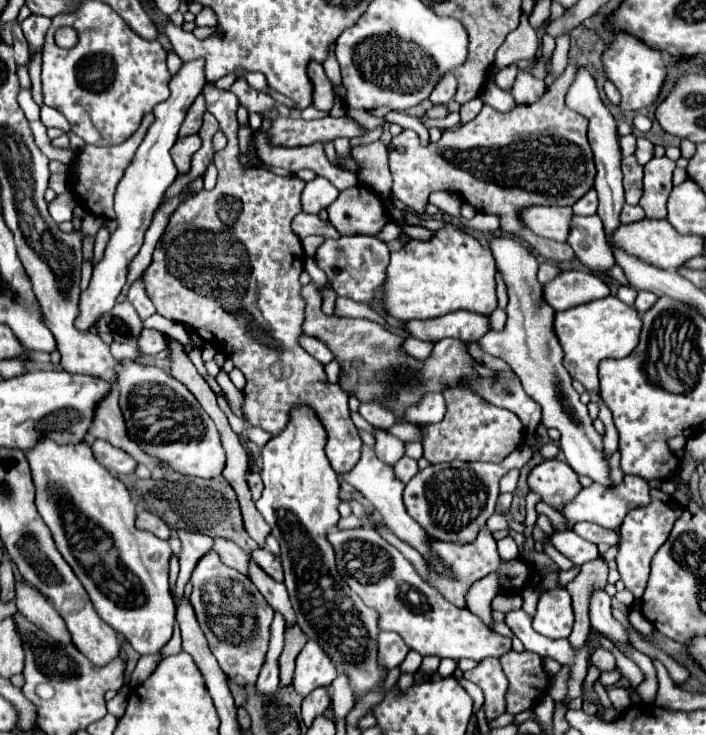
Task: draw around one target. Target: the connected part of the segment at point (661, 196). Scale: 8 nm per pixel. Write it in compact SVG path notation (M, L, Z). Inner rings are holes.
M652 158L644 166L644 194L640 206L646 212L646 218L664 220L666 218L666 200L672 190L672 170L676 162L664 158Z

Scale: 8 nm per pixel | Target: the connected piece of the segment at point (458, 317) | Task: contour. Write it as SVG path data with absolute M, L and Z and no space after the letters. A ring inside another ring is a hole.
M450 312L432 320L410 320L404 324L404 332L418 340L438 342L440 338L458 338L462 342L476 342L488 332L488 318L472 312Z

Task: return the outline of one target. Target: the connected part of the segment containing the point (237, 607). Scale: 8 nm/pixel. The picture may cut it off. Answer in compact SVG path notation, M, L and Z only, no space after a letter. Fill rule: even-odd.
M208 552L198 560L192 572L192 584L194 590L190 594L190 602L194 606L198 624L220 668L234 684L252 686L266 660L270 622L274 610L268 606L266 598L252 584L252 580L246 574L240 574L238 570L224 566L216 552ZM202 598L216 598L216 600L202 600ZM240 616L242 616L242 626L240 626Z

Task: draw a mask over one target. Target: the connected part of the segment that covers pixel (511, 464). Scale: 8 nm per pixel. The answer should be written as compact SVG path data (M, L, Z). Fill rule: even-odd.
M530 446L516 448L504 462L462 462L452 460L444 464L430 464L426 470L420 470L404 488L404 506L408 514L420 522L420 526L432 538L470 542L476 538L476 530L486 524L494 514L494 506L500 494L498 480L510 468L522 468L532 458Z

